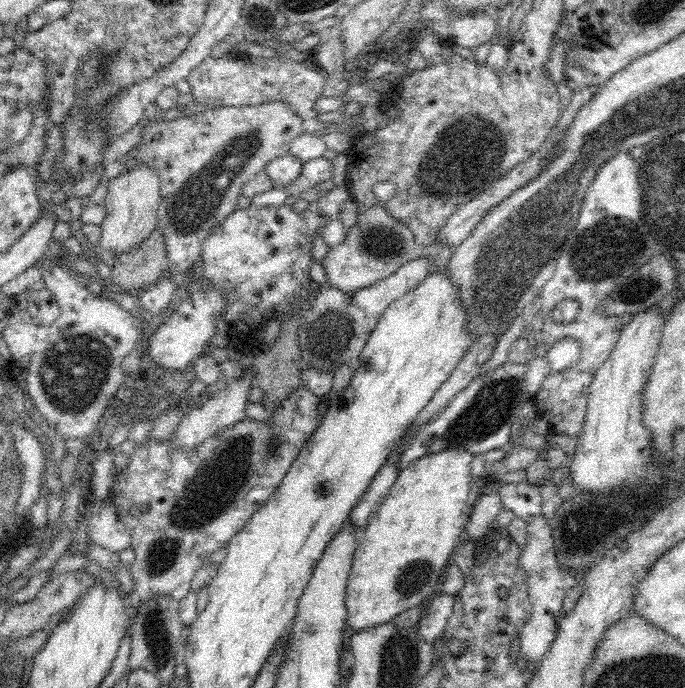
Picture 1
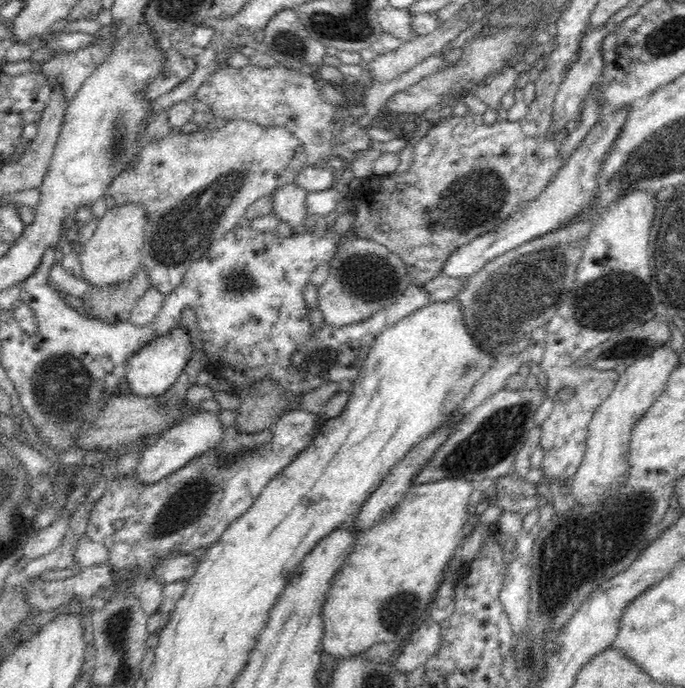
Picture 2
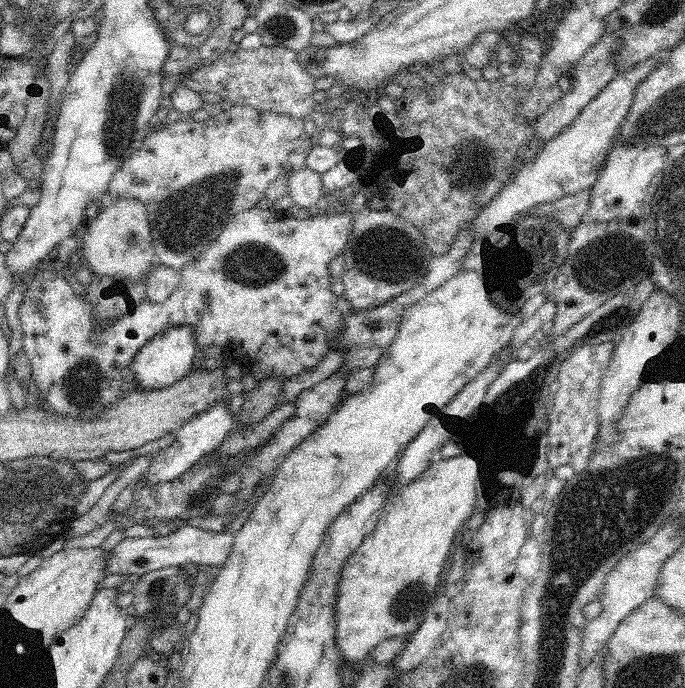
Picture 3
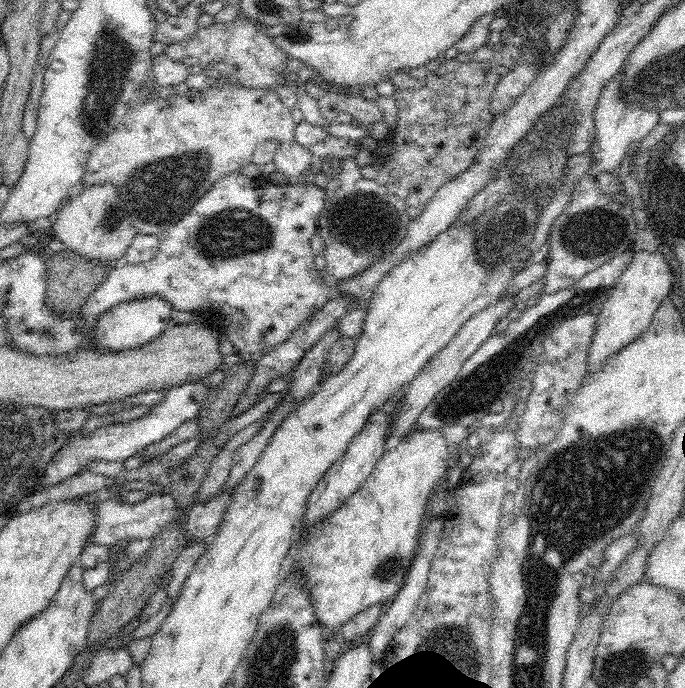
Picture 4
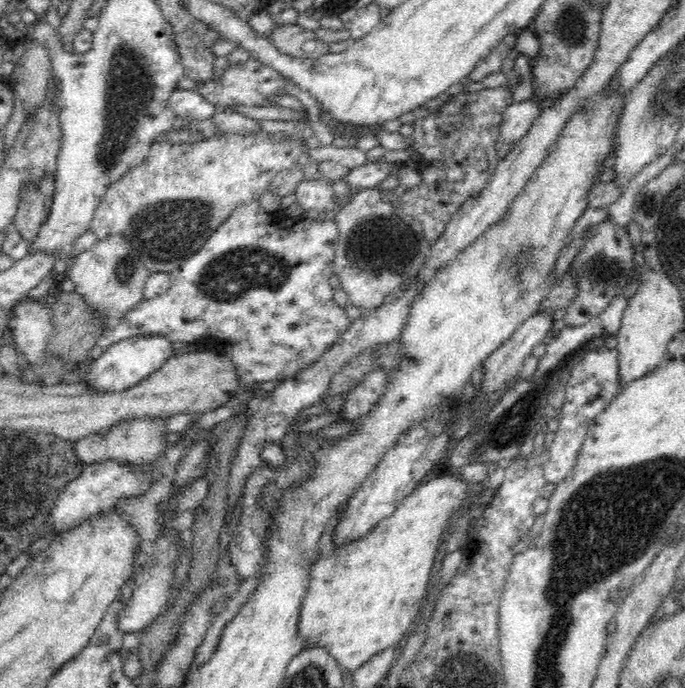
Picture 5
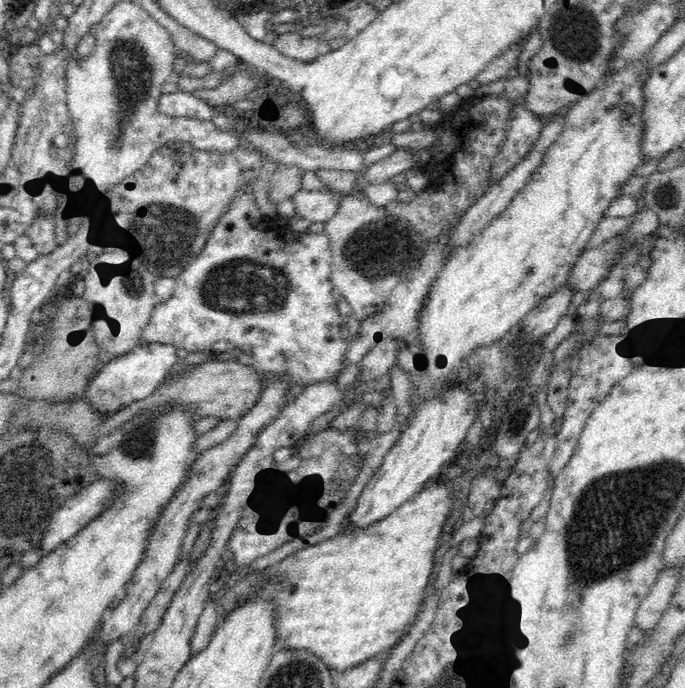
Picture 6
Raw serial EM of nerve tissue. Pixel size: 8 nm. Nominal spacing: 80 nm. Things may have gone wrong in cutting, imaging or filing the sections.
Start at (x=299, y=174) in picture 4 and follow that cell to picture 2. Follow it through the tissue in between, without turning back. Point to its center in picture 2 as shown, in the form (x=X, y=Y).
(x=289, y=201)

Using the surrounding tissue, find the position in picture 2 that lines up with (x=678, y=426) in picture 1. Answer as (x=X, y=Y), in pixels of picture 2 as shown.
(x=672, y=461)

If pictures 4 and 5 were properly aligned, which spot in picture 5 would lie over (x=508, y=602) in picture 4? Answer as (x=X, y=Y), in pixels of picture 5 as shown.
(x=524, y=629)

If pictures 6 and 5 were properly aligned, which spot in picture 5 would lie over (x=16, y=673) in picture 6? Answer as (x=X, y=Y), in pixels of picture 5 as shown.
(x=25, y=668)

